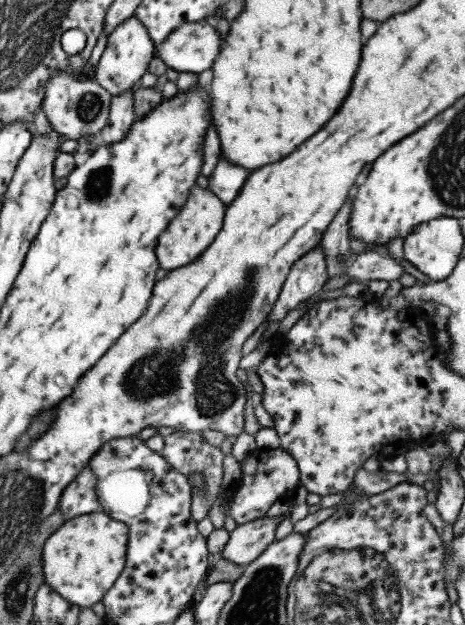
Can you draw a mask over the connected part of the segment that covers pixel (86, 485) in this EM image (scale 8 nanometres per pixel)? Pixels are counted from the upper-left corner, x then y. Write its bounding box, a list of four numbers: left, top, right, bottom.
[58,467,100,521]

